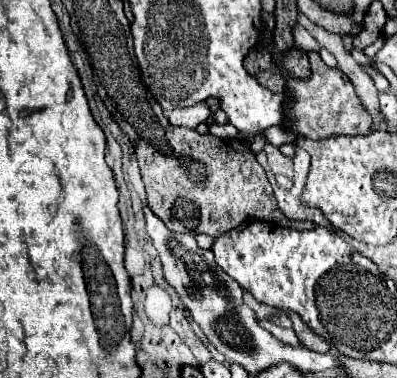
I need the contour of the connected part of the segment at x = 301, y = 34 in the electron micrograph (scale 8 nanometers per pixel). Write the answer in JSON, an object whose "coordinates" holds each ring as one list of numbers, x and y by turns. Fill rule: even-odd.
{"coordinates":[[296,25,296,27,292,29,292,35,294,35,294,41,296,41,304,51,318,51,318,49,320,49,318,41,314,41,314,37,312,37,302,25]]}

